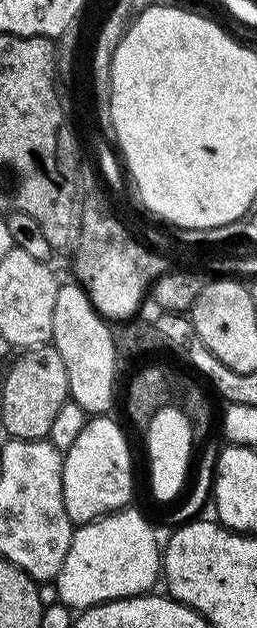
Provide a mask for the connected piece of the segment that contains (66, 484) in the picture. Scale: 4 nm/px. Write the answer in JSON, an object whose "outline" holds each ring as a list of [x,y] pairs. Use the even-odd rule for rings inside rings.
{"outline":[[[112,416],[89,417],[86,428],[73,446],[63,451],[64,467],[62,468],[62,500],[66,500],[66,512],[74,524],[96,522],[107,514],[125,509],[132,498],[132,450],[128,447],[128,438],[124,430],[112,419]]]}

